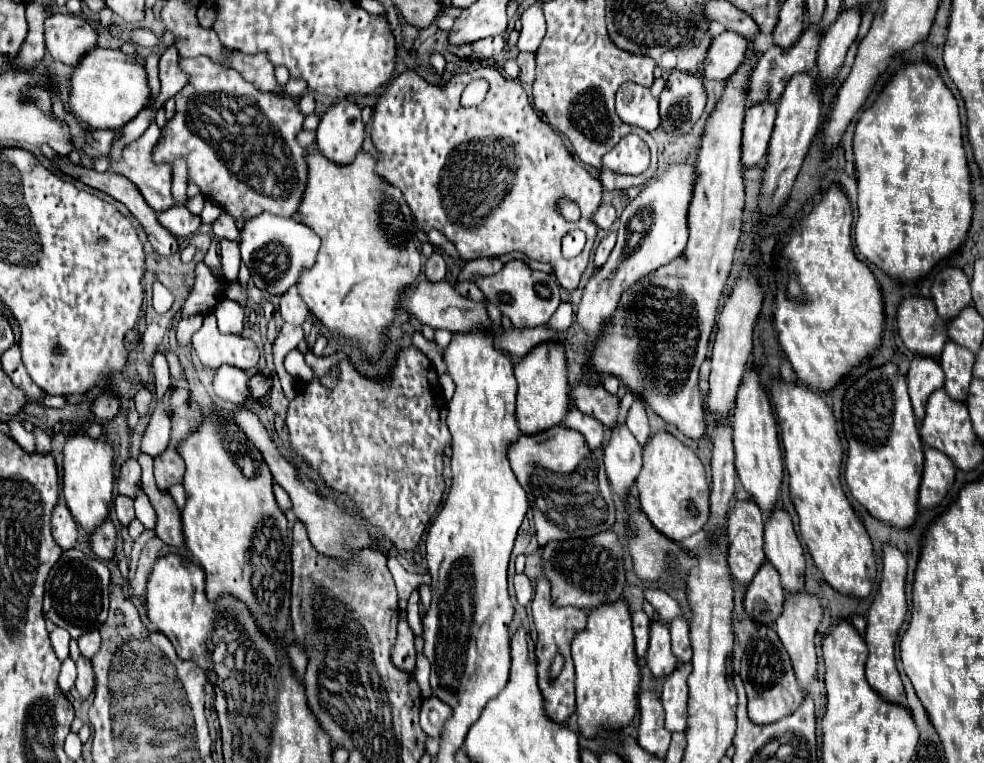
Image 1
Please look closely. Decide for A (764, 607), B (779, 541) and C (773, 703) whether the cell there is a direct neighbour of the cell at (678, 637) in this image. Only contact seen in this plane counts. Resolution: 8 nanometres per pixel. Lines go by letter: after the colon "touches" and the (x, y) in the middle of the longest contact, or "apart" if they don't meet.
A: apart
B: apart
C: apart

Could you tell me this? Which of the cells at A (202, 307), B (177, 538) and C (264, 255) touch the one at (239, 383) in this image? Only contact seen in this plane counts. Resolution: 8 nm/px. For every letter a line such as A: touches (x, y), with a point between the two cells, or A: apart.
A: apart
B: apart
C: apart

